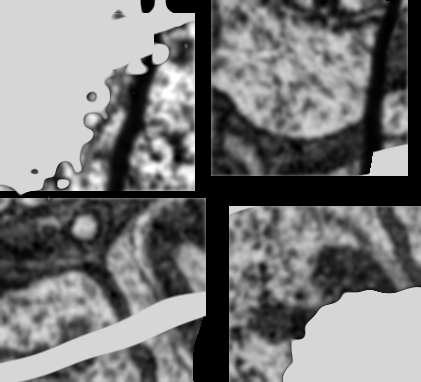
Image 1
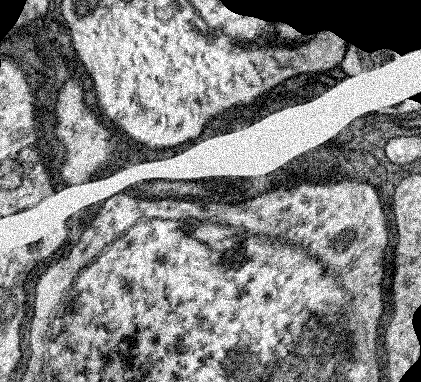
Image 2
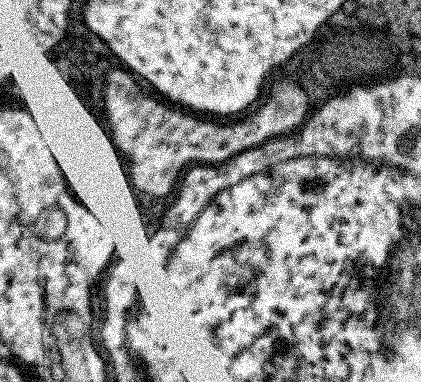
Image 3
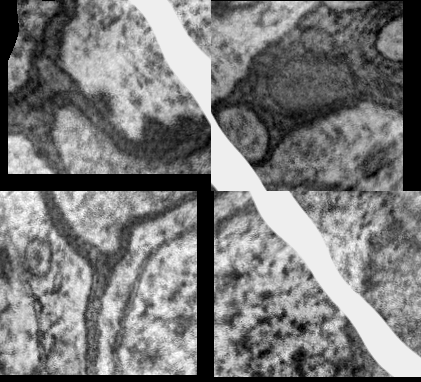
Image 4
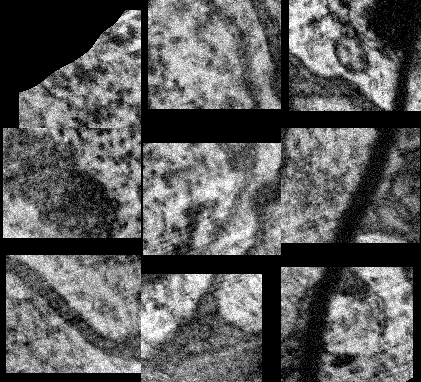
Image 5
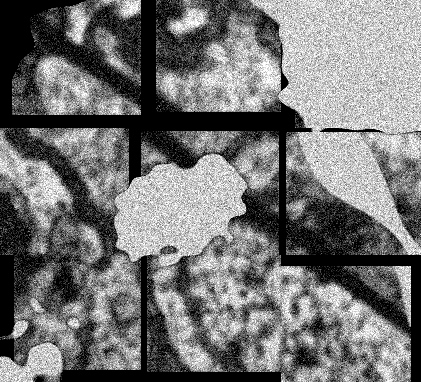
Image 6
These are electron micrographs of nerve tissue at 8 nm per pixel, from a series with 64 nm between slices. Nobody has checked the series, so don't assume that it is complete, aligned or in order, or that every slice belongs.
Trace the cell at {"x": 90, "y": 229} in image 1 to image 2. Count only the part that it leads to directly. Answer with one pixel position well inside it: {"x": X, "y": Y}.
{"x": 402, "y": 151}

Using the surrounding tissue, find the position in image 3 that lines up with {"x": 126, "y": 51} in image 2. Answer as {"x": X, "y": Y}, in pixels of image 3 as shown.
{"x": 167, "y": 38}

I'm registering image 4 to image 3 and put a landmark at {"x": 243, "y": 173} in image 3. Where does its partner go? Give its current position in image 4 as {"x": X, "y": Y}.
{"x": 176, "y": 226}

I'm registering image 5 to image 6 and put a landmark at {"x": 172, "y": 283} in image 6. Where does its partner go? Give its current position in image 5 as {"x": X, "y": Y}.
{"x": 241, "y": 34}

